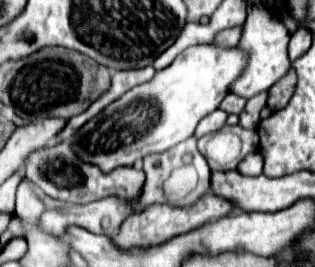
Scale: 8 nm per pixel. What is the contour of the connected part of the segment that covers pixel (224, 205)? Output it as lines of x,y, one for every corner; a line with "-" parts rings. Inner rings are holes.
208,191
204,197
200,197
196,203
192,203
188,207
176,207
176,205
170,205
170,203
154,203
154,205
148,205
142,213
130,215
122,223
120,233
116,237
116,243
120,243
120,247
134,247
134,245
148,247
148,245
164,243
164,239
172,239
176,235
188,233
188,231
192,231
196,227
202,227
204,223
226,217
234,209
236,209
236,205
232,201
228,201
224,197
218,197
214,191

